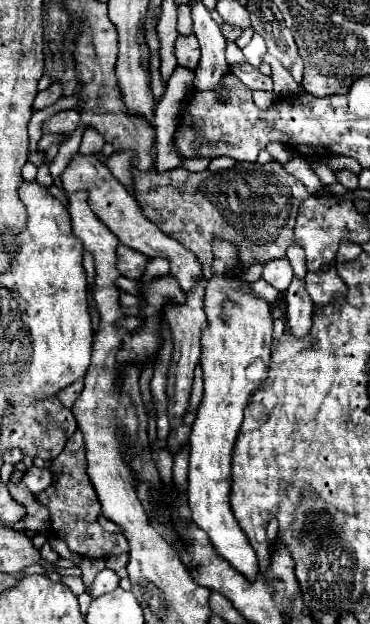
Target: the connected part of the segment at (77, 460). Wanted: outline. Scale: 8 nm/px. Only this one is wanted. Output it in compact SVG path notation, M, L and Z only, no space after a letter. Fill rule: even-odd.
M76 431L64 451L58 455L54 463L50 463L54 469L54 481L48 489L38 493L38 501L42 501L44 507L50 511L50 527L52 533L60 539L64 539L70 547L70 551L86 557L86 559L104 559L110 555L126 553L128 541L120 533L108 533L100 527L98 517L102 515L98 495L94 491L92 481L86 475L86 455L84 455L84 437L82 431ZM64 461L64 463L62 463Z

